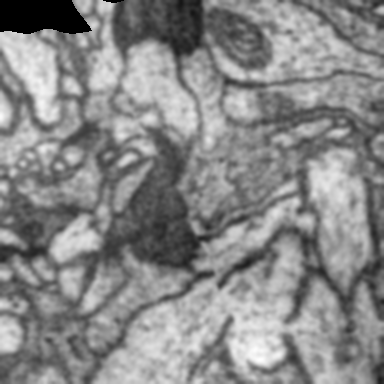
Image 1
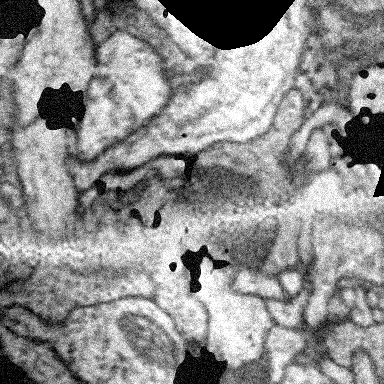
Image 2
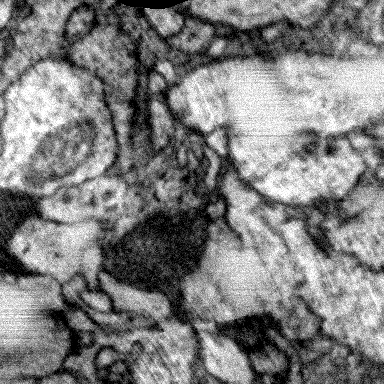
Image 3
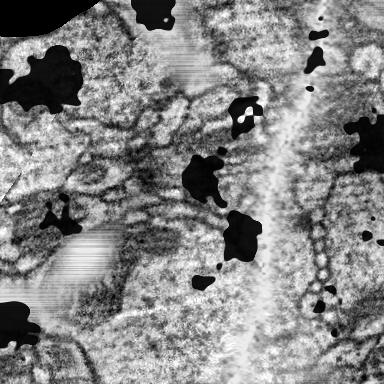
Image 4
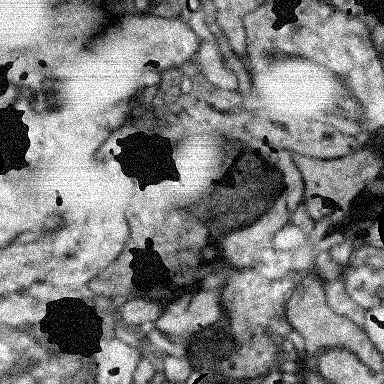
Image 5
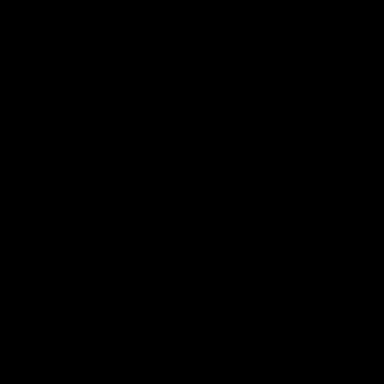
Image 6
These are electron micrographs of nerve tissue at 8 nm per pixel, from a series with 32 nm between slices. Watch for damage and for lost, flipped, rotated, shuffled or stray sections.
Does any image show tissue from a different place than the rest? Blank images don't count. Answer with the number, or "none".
4

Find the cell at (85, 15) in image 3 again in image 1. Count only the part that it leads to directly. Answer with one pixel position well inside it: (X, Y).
(261, 42)

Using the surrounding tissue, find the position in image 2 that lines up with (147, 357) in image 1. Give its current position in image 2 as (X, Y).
(257, 94)

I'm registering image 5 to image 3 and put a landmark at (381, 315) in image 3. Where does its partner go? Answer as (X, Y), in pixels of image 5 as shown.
(26, 287)

